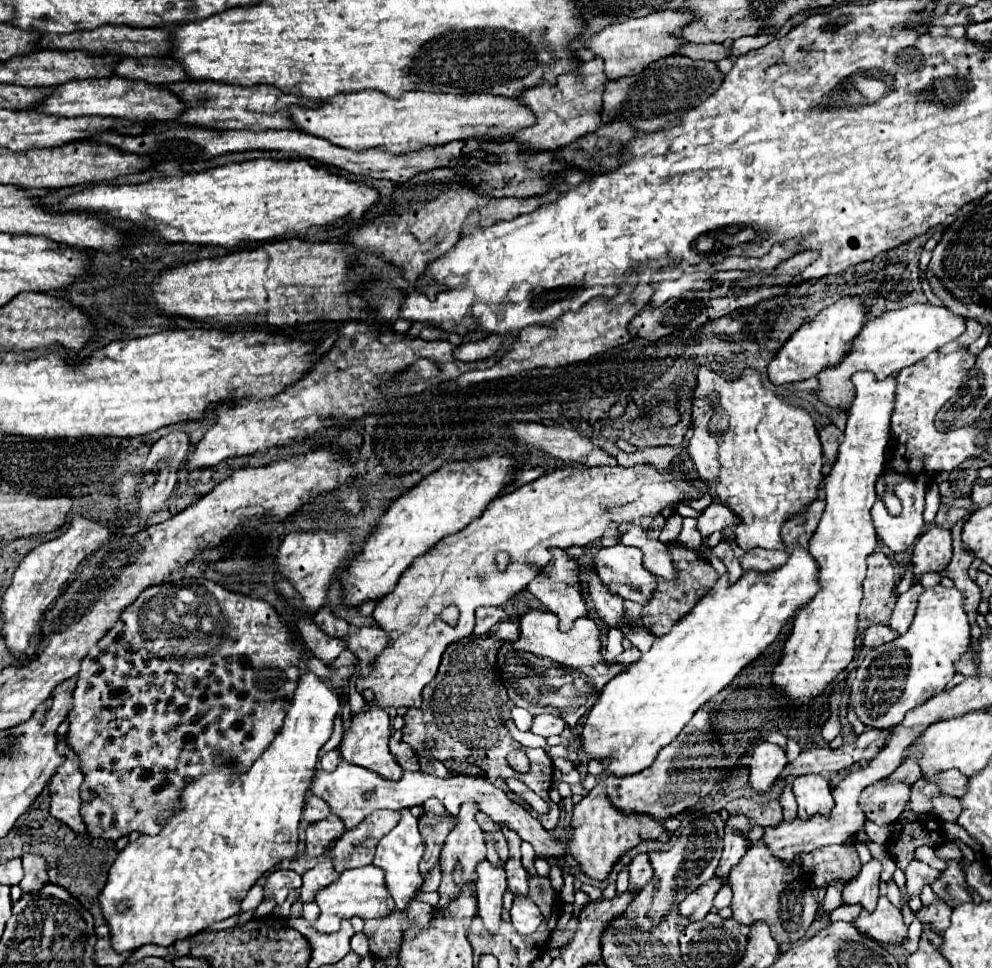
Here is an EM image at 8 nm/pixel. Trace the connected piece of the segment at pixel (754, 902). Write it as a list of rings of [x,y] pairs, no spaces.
[[[763,843],[747,849],[739,865],[731,869],[729,883],[733,889],[733,919],[743,925],[753,925],[755,921],[767,923],[771,937],[779,945],[803,939],[807,929],[815,921],[819,905],[813,897],[813,889],[807,885],[807,881],[803,881],[797,859],[791,865],[783,865],[775,857],[771,857],[769,849],[763,847]]]

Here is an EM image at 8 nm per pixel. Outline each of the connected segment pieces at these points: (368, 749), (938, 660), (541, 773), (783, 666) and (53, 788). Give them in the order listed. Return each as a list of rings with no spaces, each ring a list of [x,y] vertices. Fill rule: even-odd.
[[[371,709],[371,711],[359,713],[359,715],[353,717],[351,729],[345,731],[345,737],[343,737],[341,745],[339,745],[341,757],[347,763],[365,767],[365,769],[377,773],[383,779],[399,781],[401,775],[403,775],[403,769],[399,767],[397,759],[389,751],[389,737],[391,737],[391,723],[389,723],[389,715],[383,709]]]
[[[933,587],[919,597],[919,607],[911,629],[895,641],[869,649],[865,647],[853,681],[849,685],[851,707],[865,727],[891,729],[899,725],[907,711],[939,695],[955,675],[955,661],[967,653],[971,643],[969,621],[963,609],[963,595],[951,587]]]
[[[515,621],[497,623],[485,635],[471,635],[463,641],[451,643],[445,649],[435,681],[431,681],[423,689],[423,705],[419,709],[409,709],[409,713],[405,715],[407,725],[403,729],[403,741],[409,743],[419,757],[427,757],[429,753],[437,757],[451,773],[487,777],[489,781],[493,781],[495,787],[501,787],[505,793],[509,791],[505,783],[509,777],[525,781],[525,785],[533,793],[537,793],[543,801],[549,803],[551,823],[547,823],[545,829],[551,831],[559,821],[559,807],[549,799],[549,789],[553,781],[551,757],[543,749],[527,749],[531,769],[525,775],[515,773],[507,765],[507,753],[513,751],[515,747],[521,749],[521,745],[505,729],[505,717],[509,717],[507,711],[511,711],[515,703],[509,699],[505,685],[497,675],[497,651],[505,641],[519,639],[519,627],[513,625],[517,623]],[[427,737],[433,737],[437,741],[433,749],[423,747],[423,741]]]
[[[861,371],[851,377],[855,385],[855,401],[849,407],[847,415],[847,429],[845,429],[845,441],[839,447],[837,461],[831,469],[831,473],[825,477],[825,513],[821,517],[821,523],[817,531],[813,533],[809,541],[809,553],[819,565],[819,591],[817,595],[797,611],[793,621],[793,631],[789,639],[785,641],[783,655],[773,671],[773,685],[779,693],[785,693],[789,699],[793,699],[793,705],[807,705],[813,697],[821,695],[831,681],[837,679],[837,675],[851,663],[855,655],[855,639],[859,633],[859,605],[863,599],[861,583],[865,579],[867,563],[865,559],[877,549],[877,533],[871,523],[871,507],[877,501],[875,493],[875,481],[885,469],[885,449],[889,441],[889,423],[891,423],[891,411],[895,403],[895,377],[887,377],[883,381],[877,381],[873,373]]]
[[[65,759],[49,781],[50,809],[49,813],[67,823],[71,831],[85,833],[87,827],[81,819],[81,797],[79,787],[83,783],[83,771],[79,769],[79,763],[71,763],[71,759]]]

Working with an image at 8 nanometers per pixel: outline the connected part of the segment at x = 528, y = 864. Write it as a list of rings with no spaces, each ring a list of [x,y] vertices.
[[[521,843],[521,853],[523,853],[523,867],[525,867],[525,871],[529,873],[529,875],[533,875],[535,873],[535,859],[537,859],[537,855],[535,855],[535,851],[531,849],[531,845],[527,845],[527,843]]]

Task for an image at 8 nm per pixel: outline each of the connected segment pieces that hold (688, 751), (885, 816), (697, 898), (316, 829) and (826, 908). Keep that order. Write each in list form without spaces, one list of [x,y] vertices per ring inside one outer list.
[[[699,709],[685,725],[685,729],[677,735],[677,739],[659,751],[655,763],[649,769],[627,777],[609,775],[605,785],[611,805],[627,815],[645,813],[653,819],[667,819],[703,799],[725,773],[725,757],[721,745],[715,743],[709,717],[711,709]]]
[[[881,781],[869,785],[867,789],[863,789],[861,797],[859,797],[859,805],[865,813],[865,819],[871,821],[871,823],[877,823],[877,825],[889,825],[893,823],[905,809],[909,801],[909,787],[905,783],[889,783],[889,785],[883,785]]]
[[[713,877],[711,881],[707,881],[707,885],[699,887],[699,891],[689,893],[689,897],[685,897],[685,901],[679,905],[679,915],[687,917],[689,921],[703,919],[711,911],[713,899],[719,889],[721,889],[721,881]]]
[[[329,815],[327,821],[319,821],[319,825],[307,825],[307,841],[305,841],[305,853],[309,857],[321,857],[325,849],[329,849],[343,833],[345,833],[343,821],[339,817]]]
[[[833,885],[833,887],[825,893],[825,897],[823,897],[823,905],[821,905],[821,909],[823,909],[825,915],[829,915],[833,909],[837,909],[837,907],[841,905],[841,889],[843,889],[843,885],[841,885],[841,887]]]

